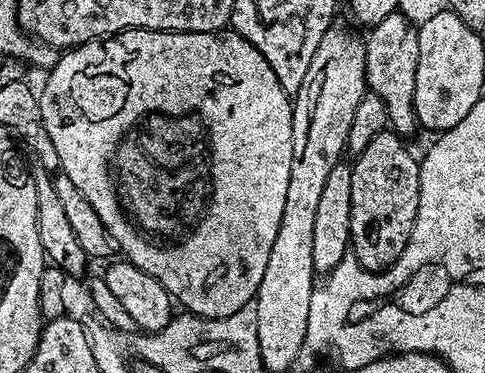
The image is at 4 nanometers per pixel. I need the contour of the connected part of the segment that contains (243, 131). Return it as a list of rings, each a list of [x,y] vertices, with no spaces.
[[[222,29],[220,31],[122,31],[120,35],[110,35],[104,39],[94,39],[91,43],[83,43],[79,47],[66,50],[58,58],[57,64],[48,72],[49,80],[45,83],[45,88],[40,88],[39,98],[41,100],[41,112],[43,113],[43,125],[47,133],[51,133],[51,141],[55,145],[55,153],[59,153],[61,162],[60,170],[79,189],[81,196],[89,202],[91,209],[99,213],[99,221],[103,221],[105,231],[109,234],[110,240],[114,244],[121,246],[121,251],[128,262],[133,263],[143,273],[155,277],[163,289],[178,304],[181,303],[186,312],[190,315],[200,315],[203,319],[222,319],[231,317],[231,313],[239,313],[243,305],[254,302],[259,281],[263,281],[263,269],[267,269],[267,253],[271,253],[271,245],[275,245],[275,233],[279,233],[279,220],[283,217],[283,204],[287,198],[287,180],[291,177],[291,157],[293,156],[293,104],[291,96],[279,85],[279,77],[275,77],[275,72],[271,70],[271,65],[267,65],[267,57],[251,45],[244,37],[237,34],[232,29]]]

